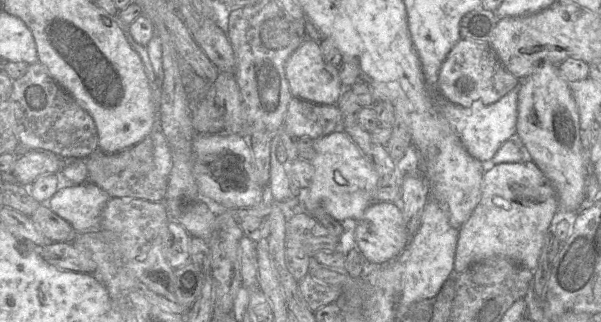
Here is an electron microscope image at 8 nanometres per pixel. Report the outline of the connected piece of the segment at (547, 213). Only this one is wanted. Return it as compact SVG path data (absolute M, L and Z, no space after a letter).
M533 160L494 165L484 172L480 201L469 219L459 228L454 274L460 274L474 263L497 256L509 258L533 271L538 263L545 233L557 210L556 192Z

